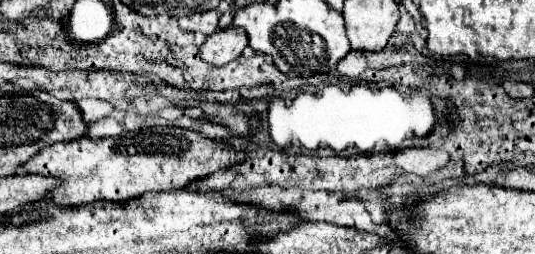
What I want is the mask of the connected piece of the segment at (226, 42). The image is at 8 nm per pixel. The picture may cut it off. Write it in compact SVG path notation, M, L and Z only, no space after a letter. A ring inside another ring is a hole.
M236 27L218 29L216 33L206 37L206 43L200 45L200 57L202 61L210 65L226 65L232 59L240 57L242 49L248 45L246 33Z

